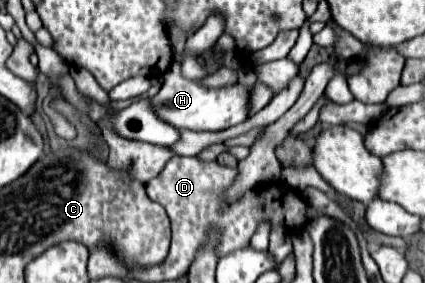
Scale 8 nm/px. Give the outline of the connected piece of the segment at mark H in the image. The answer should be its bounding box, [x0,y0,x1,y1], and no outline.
[147,64,249,132]

